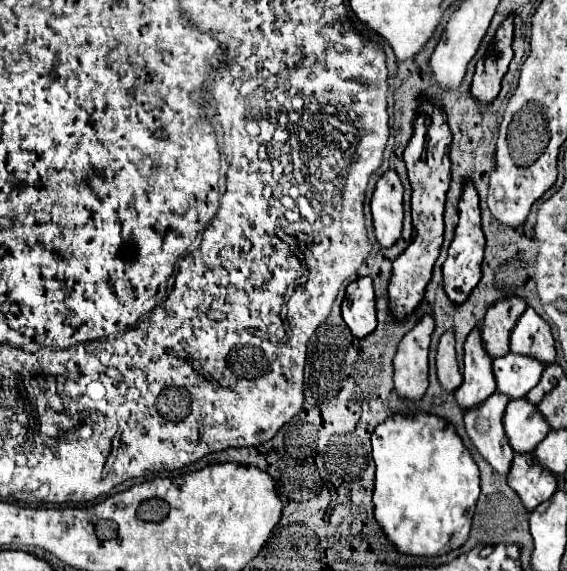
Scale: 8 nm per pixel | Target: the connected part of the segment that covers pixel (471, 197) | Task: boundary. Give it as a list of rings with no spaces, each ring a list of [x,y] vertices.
[[[467,182],[461,202],[459,202],[459,224],[455,230],[455,238],[449,248],[449,256],[443,264],[443,288],[453,304],[463,304],[465,298],[473,292],[473,288],[481,280],[481,262],[483,262],[485,236],[481,232],[481,214],[479,214],[479,196],[471,182]]]

